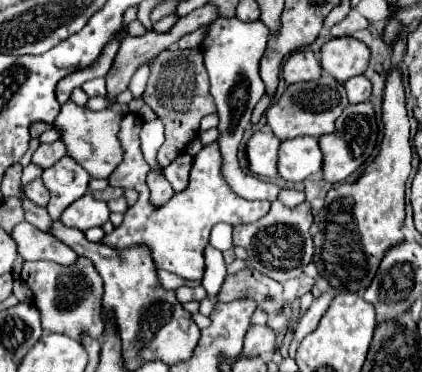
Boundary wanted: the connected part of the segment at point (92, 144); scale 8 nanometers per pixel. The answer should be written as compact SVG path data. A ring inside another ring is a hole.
M72 101L62 105L62 111L56 117L54 127L62 131L68 155L76 157L80 165L90 173L90 177L110 177L112 171L122 163L124 149L118 139L118 131L120 131L120 121L126 113L128 107L120 103L114 103L104 111L90 111L88 107L78 107Z

